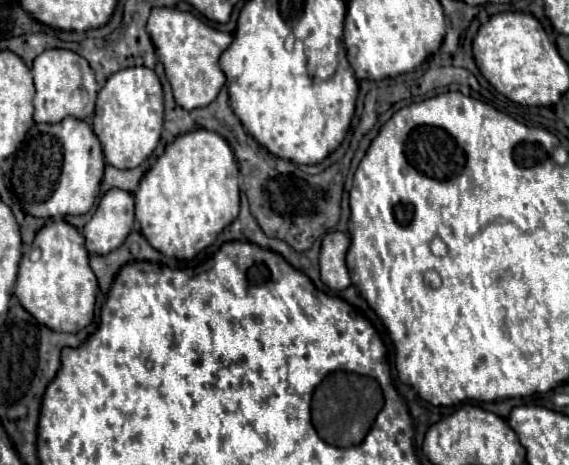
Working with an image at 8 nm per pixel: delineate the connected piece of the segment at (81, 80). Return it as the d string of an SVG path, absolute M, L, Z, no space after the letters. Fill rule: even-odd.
M50 49L44 51L34 59L32 67L34 75L34 85L36 85L36 95L34 95L34 121L36 123L60 123L66 117L76 117L78 121L90 121L94 115L94 103L98 95L98 83L94 79L94 71L90 69L88 61L80 57L74 51L68 49Z

